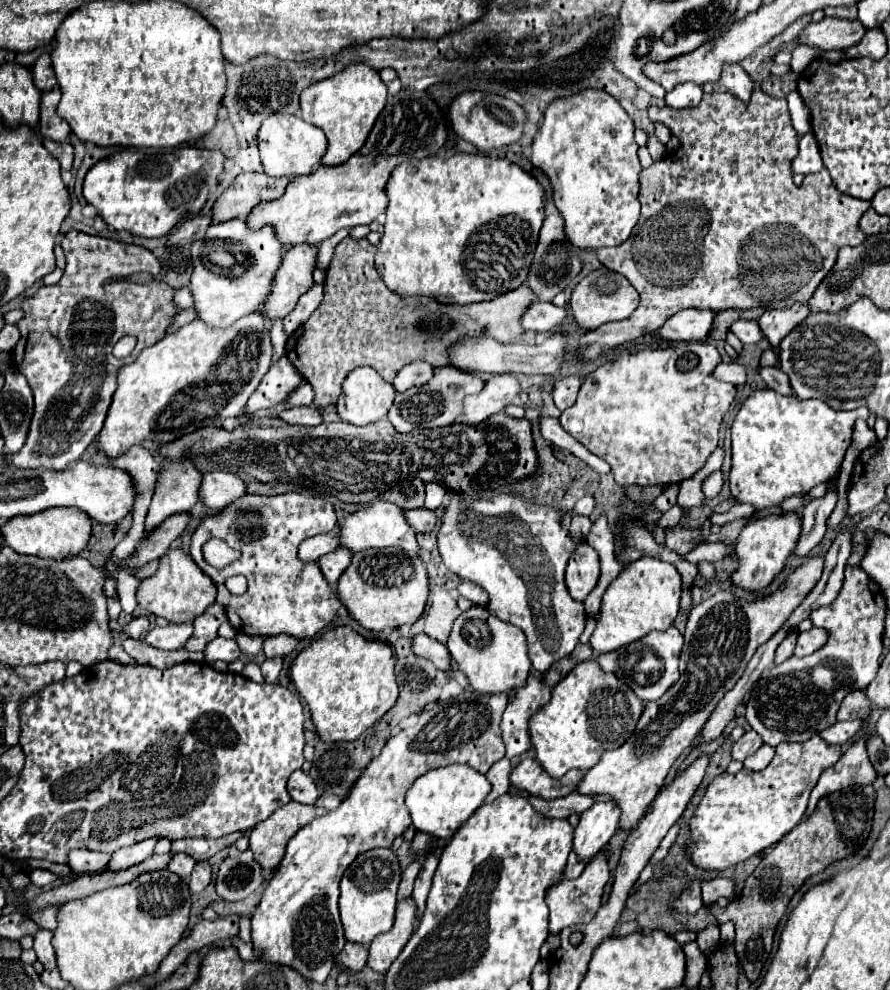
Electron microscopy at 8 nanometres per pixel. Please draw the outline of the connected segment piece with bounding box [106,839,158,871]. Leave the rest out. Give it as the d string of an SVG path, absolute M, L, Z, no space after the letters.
M146 839L146 841L140 841L132 847L124 847L116 853L110 855L110 863L108 863L108 871L120 871L120 869L128 869L132 865L138 865L142 863L144 859L148 859L152 855L152 849L156 845L158 839Z

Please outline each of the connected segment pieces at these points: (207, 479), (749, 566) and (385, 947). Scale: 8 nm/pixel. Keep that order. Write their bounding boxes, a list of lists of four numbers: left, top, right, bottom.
[[198,471,246,509],[732,513,800,591],[368,899,416,973]]

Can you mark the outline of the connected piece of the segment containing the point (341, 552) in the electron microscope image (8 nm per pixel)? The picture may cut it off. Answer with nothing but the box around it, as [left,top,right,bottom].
[318,547,352,585]

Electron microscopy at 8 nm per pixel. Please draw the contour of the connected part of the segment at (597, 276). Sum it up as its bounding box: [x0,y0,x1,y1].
[570,267,638,329]

